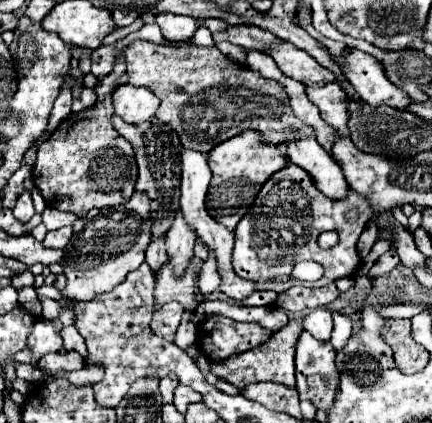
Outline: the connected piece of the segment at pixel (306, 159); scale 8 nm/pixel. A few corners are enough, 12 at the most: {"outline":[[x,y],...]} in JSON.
{"outline":[[315,137],[291,139],[287,157],[331,199],[347,195],[339,165]]}

